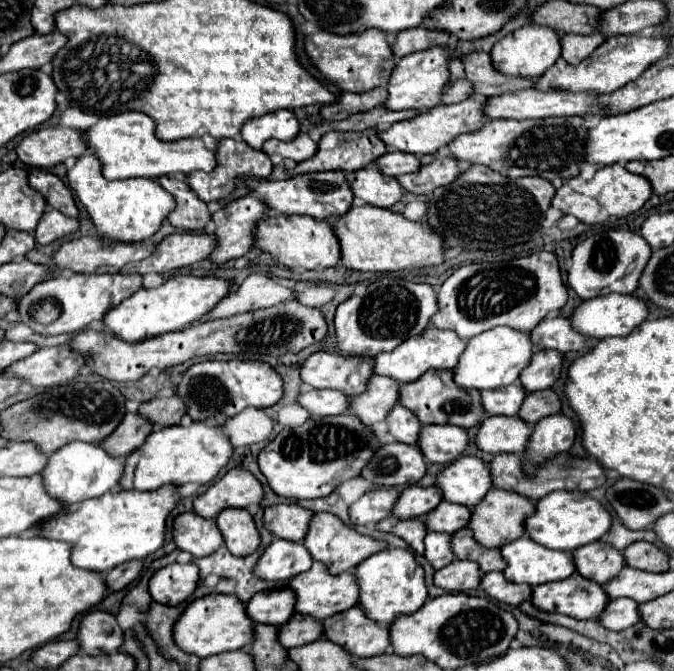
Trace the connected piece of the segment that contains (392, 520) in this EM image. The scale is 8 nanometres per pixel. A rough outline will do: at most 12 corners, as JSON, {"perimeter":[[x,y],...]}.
{"perimeter":[[387,517],[379,531],[403,537],[415,553],[423,553],[427,535],[421,519]]}

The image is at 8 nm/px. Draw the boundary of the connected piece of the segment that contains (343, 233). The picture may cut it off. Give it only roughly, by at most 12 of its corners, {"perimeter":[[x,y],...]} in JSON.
{"perimeter":[[391,209],[333,223],[341,265],[413,271],[443,263],[443,237]]}

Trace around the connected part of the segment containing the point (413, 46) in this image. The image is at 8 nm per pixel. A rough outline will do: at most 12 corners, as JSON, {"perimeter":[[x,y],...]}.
{"perimeter":[[425,27],[405,29],[391,45],[405,57],[427,47],[445,47],[449,33]]}

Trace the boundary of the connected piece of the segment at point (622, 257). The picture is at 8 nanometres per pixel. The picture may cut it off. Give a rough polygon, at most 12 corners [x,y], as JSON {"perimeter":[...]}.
{"perimeter":[[611,229],[573,249],[567,281],[581,299],[635,293],[653,249]]}

